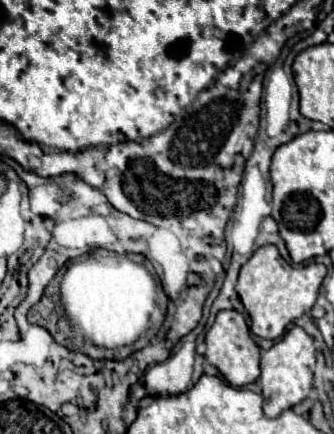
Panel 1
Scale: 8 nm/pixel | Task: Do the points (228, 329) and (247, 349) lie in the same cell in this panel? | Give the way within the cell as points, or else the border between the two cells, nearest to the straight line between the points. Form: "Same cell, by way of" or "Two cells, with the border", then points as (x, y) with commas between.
Same cell, by way of (238, 341)

